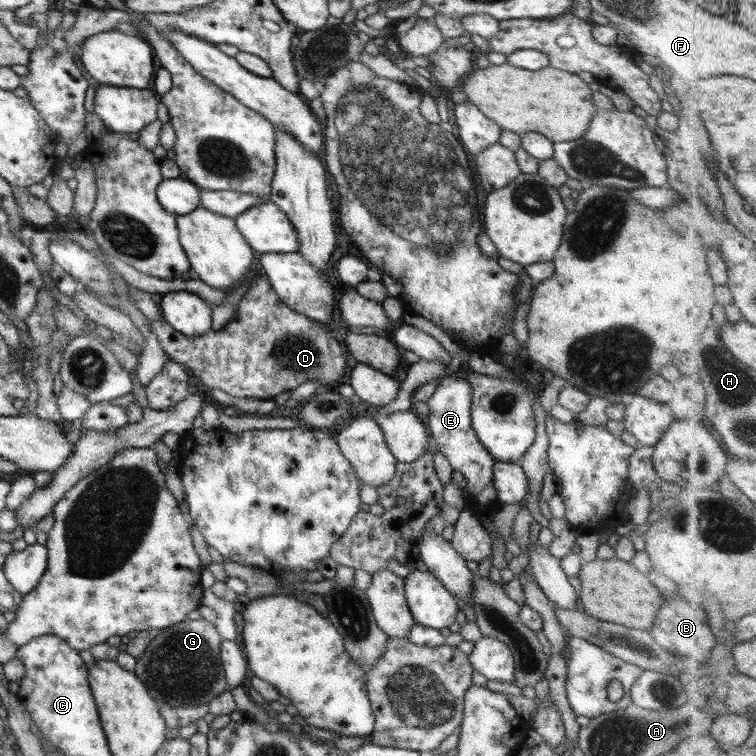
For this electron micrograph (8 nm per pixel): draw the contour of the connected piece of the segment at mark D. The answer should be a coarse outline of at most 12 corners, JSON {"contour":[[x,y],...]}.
{"contour":[[265,275],[222,330],[149,323],[169,358],[228,396],[335,392],[342,340]]}

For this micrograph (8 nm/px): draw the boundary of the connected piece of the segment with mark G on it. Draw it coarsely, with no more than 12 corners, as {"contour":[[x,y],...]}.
{"contour":[[186,618],[159,631],[134,673],[159,704],[230,689],[223,638]]}

